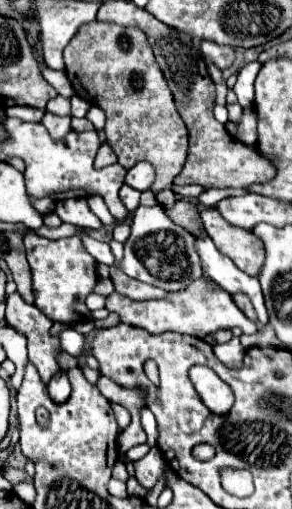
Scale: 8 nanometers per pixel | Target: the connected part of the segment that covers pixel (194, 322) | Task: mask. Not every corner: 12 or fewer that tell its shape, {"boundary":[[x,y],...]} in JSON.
{"boundary":[[200,277],[164,299],[112,293],[106,309],[150,335],[204,339],[256,325],[230,293]]}

